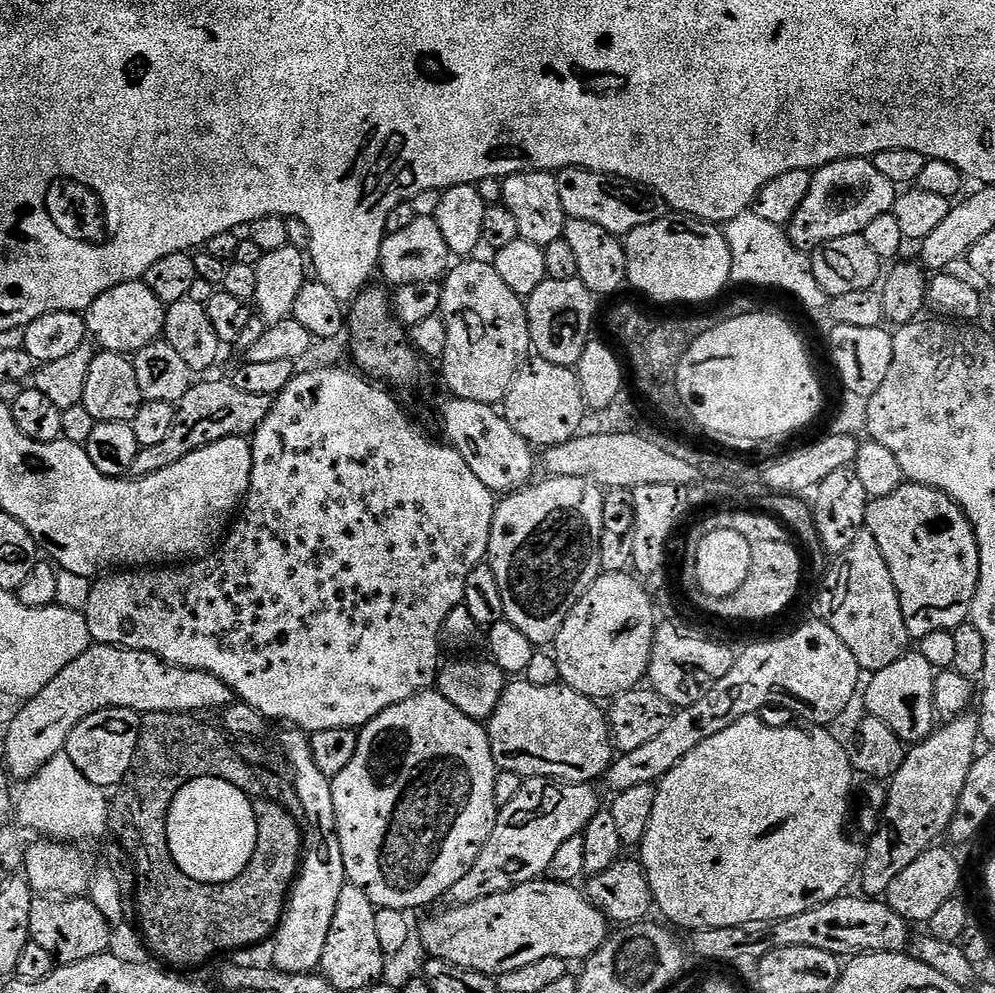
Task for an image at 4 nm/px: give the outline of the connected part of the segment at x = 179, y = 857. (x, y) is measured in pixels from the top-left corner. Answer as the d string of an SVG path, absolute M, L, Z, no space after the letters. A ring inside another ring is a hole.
M195 778L194 781L186 782L171 797L164 829L170 846L171 861L178 865L181 875L203 884L225 884L242 875L252 861L258 842L258 808L251 795L239 783Z

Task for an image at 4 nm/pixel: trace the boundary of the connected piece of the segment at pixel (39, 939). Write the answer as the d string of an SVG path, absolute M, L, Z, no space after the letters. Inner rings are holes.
M36 898L32 901L30 910L31 943L37 944L44 952L49 952L63 966L82 962L86 958L103 956L111 946L113 925L94 906L94 902L87 898Z

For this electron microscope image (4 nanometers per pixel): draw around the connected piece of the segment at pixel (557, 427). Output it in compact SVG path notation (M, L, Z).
M533 355L519 366L502 401L502 414L518 434L533 446L564 444L581 431L586 405L575 371L566 366L554 366L540 356Z

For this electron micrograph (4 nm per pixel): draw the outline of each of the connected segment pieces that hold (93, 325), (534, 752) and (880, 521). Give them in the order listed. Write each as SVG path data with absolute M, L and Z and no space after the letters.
M143 279L131 280L125 284L114 286L110 290L101 293L91 306L86 310L86 332L100 343L99 347L105 352L118 352L121 354L133 354L159 341L164 334L165 304L160 301L158 294L146 286Z
M521 678L517 684L509 683L505 687L496 709L486 721L486 731L488 736L496 736L496 740L504 740L508 748L524 748L521 757L534 760L538 756L548 756L548 766L565 764L568 768L592 768L603 762L610 744L608 721L596 703L593 697L583 696L563 682L533 682Z
M911 482L901 483L899 488L875 497L871 503L864 512L864 520L880 551L877 552L879 559L884 560L890 570L901 610L916 615L917 608L924 608L924 604L952 604L952 600L966 600L970 604L978 586L979 550L965 512L940 489Z

